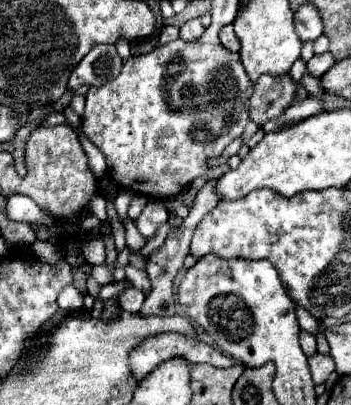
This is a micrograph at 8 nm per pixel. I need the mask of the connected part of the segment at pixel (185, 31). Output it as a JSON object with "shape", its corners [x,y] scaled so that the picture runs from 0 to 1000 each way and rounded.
{"shape":[[[547,44],[513,64],[513,94],[519,99],[558,99],[581,79],[581,64],[570,44]]]}

